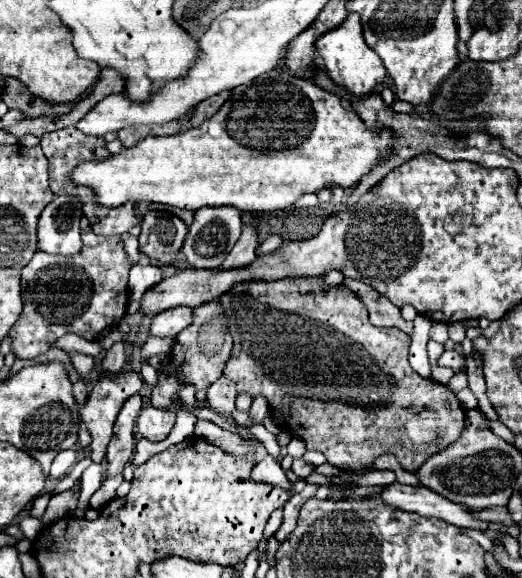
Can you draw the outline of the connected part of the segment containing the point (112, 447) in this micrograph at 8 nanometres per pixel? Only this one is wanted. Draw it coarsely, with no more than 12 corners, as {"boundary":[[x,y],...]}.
{"boundary":[[132,395],[118,413],[108,443],[106,479],[120,477],[134,457],[134,421],[142,399]]}

